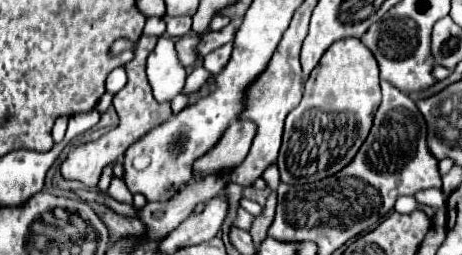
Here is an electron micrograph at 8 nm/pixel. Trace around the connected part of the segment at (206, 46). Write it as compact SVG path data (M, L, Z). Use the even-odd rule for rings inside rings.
M229 22L223 30L219 30L219 32L209 32L209 34L205 34L203 38L201 38L201 44L197 46L197 50L199 50L199 54L201 54L201 58L205 56L205 54L209 54L209 52L213 52L215 48L219 48L219 46L223 46L223 44L227 44L227 42L233 42L233 38L235 38L235 32L237 32L237 28L239 28L239 24L237 22Z

